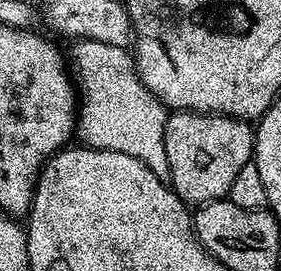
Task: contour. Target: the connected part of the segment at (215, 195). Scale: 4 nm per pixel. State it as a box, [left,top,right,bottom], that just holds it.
[165,111,255,206]

